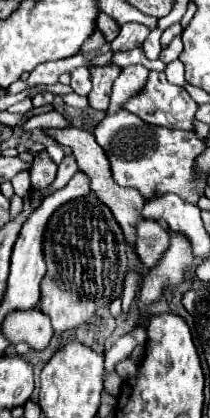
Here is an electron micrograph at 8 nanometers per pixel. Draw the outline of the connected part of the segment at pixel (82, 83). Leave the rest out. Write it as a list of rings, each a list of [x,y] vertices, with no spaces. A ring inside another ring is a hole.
[[[76,67],[70,71],[70,87],[74,89],[74,93],[78,95],[88,95],[92,89],[92,81],[90,81],[90,69],[88,67]]]

